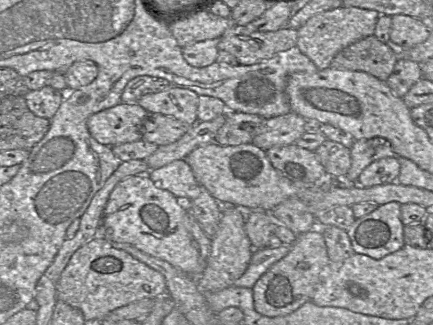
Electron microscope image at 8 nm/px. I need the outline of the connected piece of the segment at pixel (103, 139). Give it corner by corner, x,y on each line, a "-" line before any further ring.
119,103
91,115
87,127
97,142
113,147
140,140
141,125
147,115
148,112
137,103

